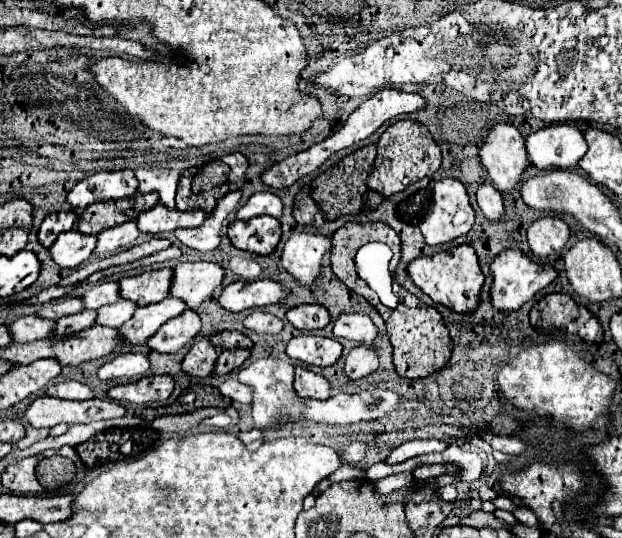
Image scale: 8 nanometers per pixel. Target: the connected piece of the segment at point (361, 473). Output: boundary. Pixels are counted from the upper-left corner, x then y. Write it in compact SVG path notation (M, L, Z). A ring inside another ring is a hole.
M348 464L341 465L333 474L329 476L332 483L344 480L359 480L366 477L367 467L351 466Z

